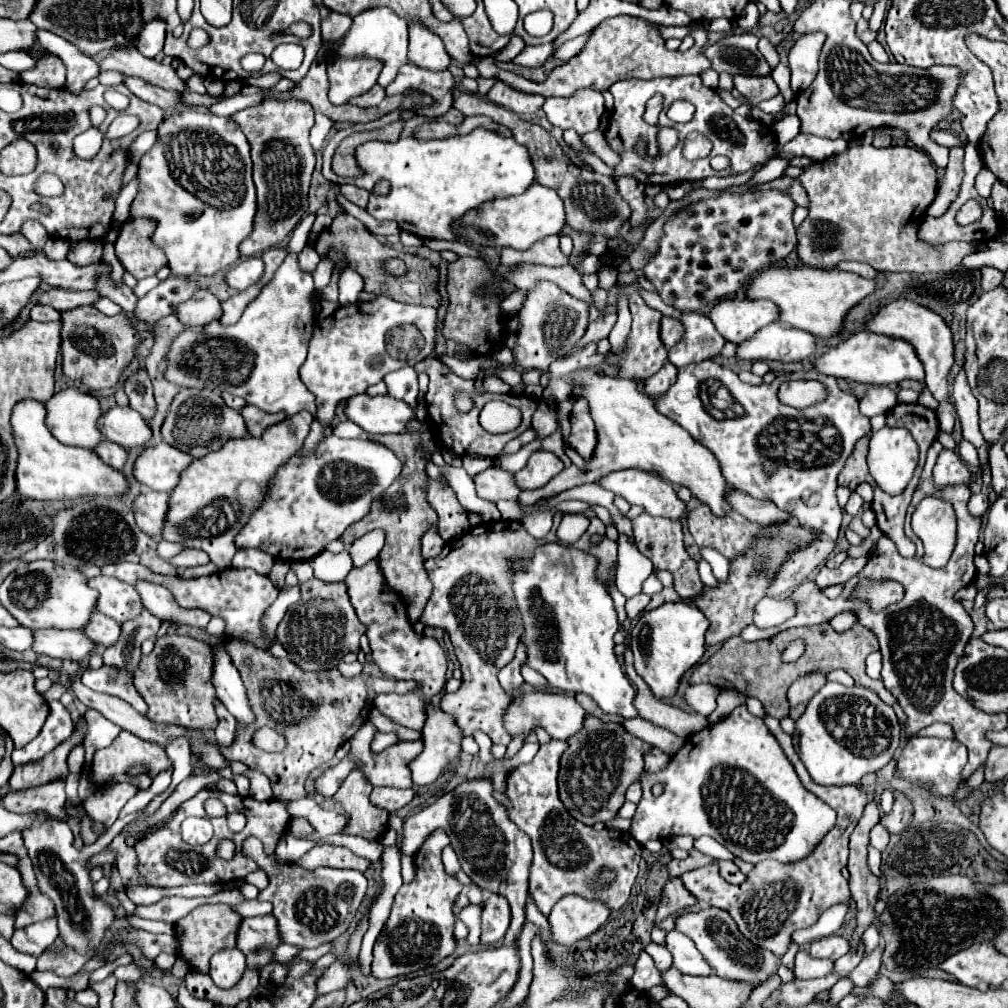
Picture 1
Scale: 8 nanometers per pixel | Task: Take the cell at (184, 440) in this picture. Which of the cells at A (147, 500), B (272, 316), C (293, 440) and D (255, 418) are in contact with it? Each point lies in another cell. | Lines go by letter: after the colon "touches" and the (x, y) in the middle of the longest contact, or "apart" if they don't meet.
A: apart
B: touches (202, 388)
C: touches (221, 446)
D: touches (243, 421)

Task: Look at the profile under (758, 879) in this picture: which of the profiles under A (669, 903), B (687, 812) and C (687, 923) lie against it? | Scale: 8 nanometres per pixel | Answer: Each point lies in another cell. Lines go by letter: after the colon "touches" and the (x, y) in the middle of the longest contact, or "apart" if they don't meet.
A: touches (689, 891)
B: touches (807, 789)
C: touches (740, 929)

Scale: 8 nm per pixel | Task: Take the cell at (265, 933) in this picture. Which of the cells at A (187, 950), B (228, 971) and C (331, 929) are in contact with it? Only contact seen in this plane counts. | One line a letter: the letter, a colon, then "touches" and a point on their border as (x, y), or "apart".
A: touches (236, 931)
B: touches (244, 954)
C: touches (277, 927)

